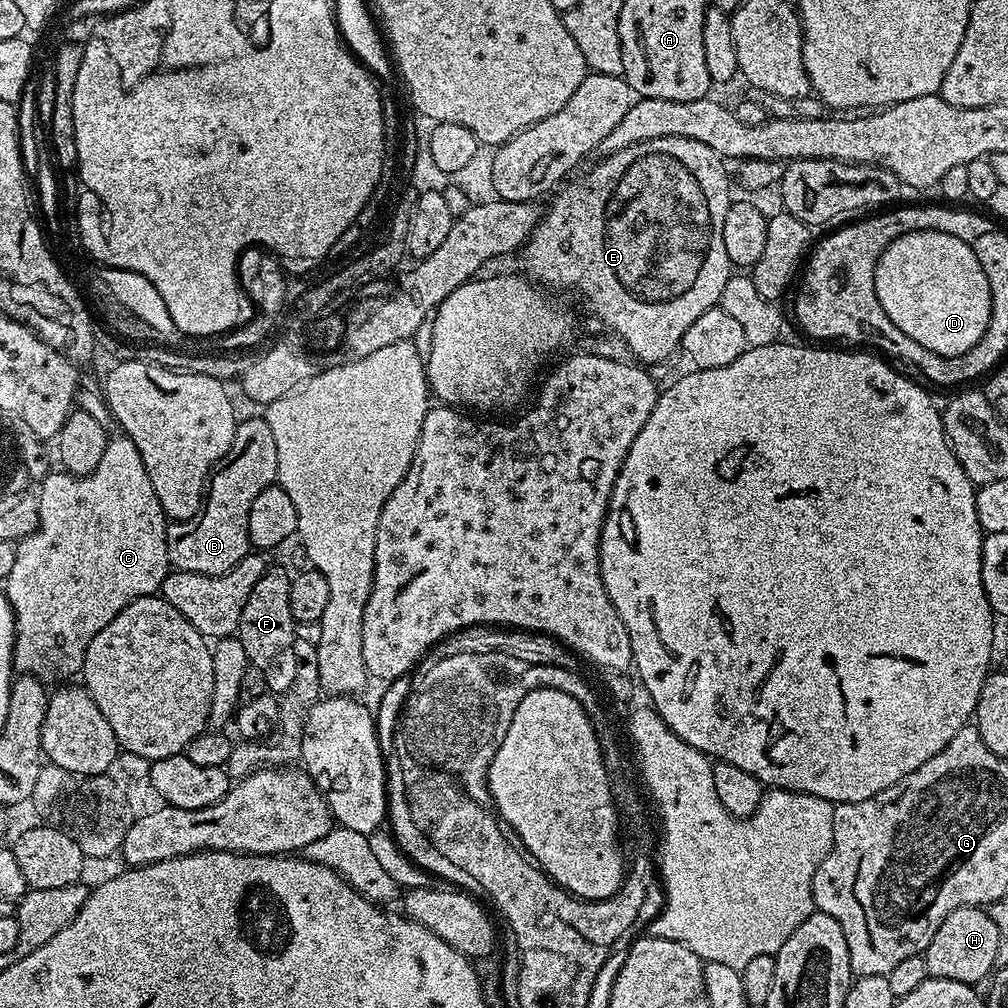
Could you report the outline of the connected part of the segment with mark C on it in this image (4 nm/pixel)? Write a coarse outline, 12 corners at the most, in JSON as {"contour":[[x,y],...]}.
{"contour":[[129,436],[39,481],[6,582],[14,669],[56,686],[168,577]]}

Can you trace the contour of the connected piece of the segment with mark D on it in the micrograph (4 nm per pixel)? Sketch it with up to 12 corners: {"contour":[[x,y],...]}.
{"contour":[[906,230],[876,263],[880,310],[939,356],[988,332],[971,244]]}

